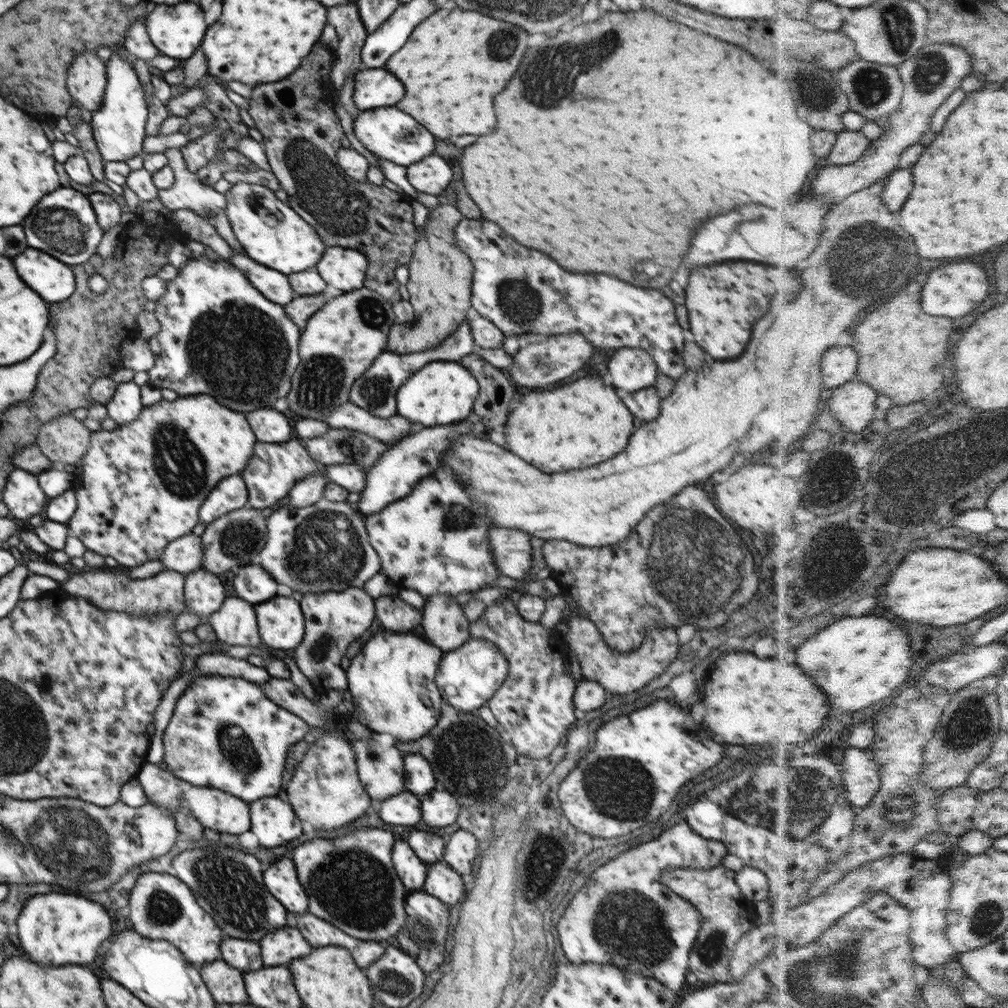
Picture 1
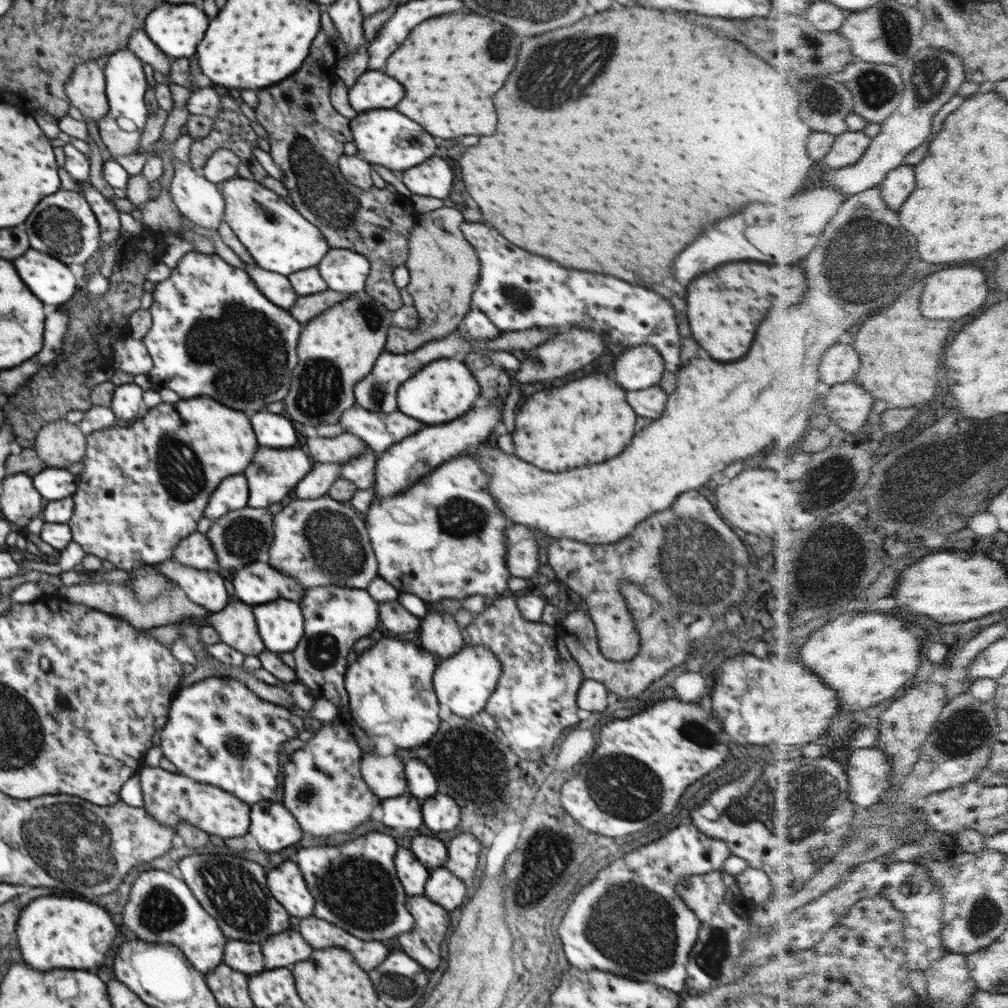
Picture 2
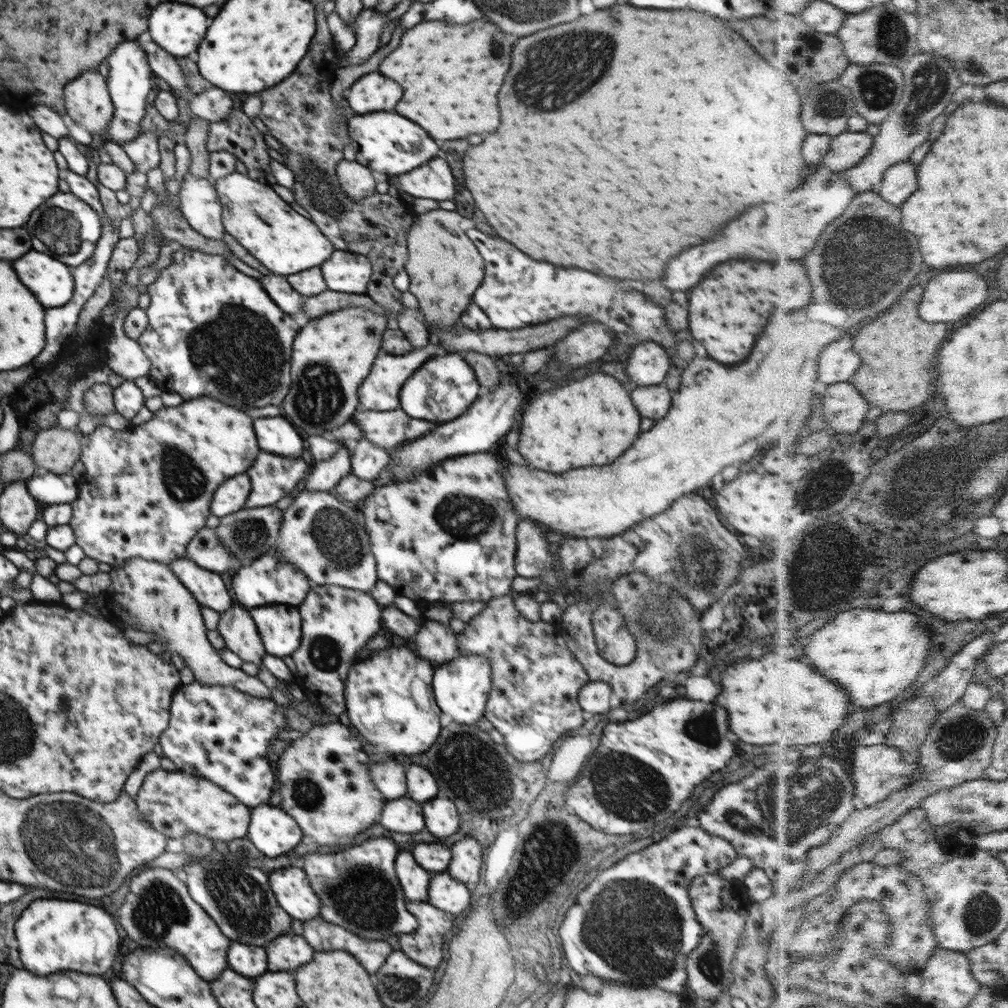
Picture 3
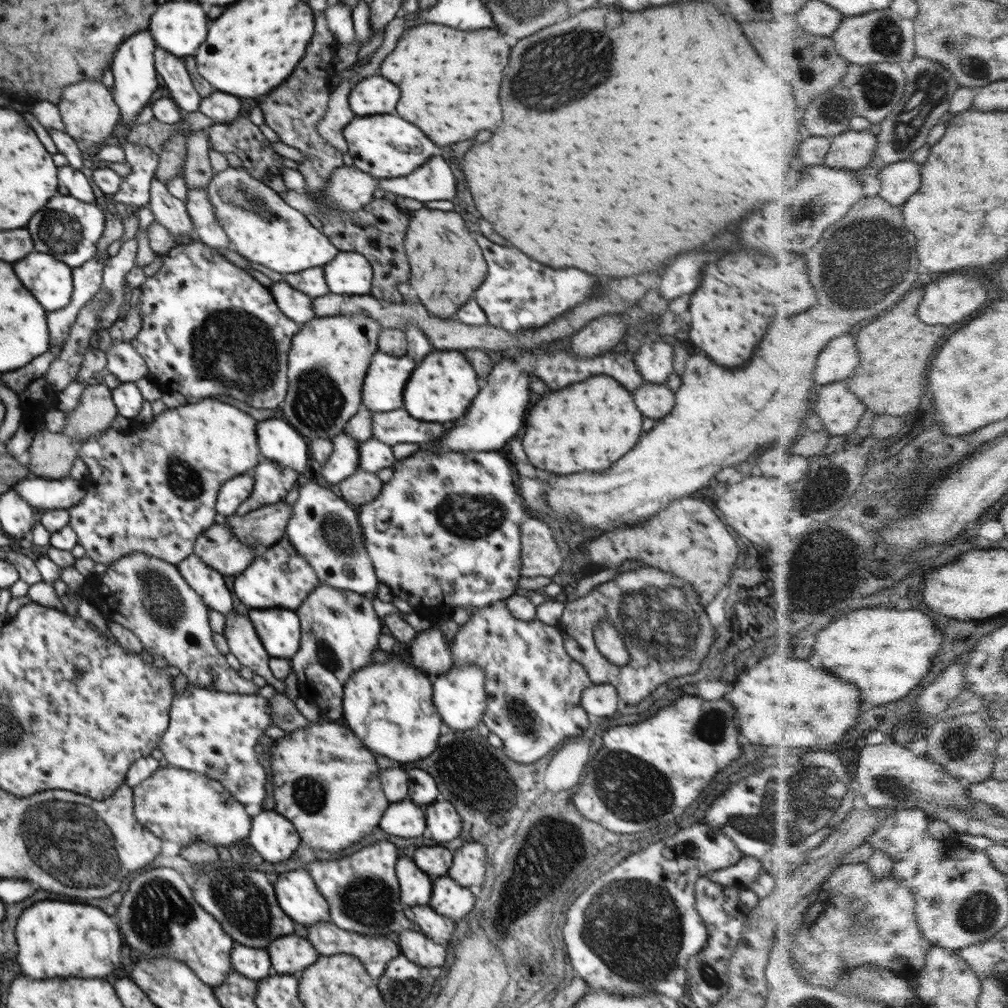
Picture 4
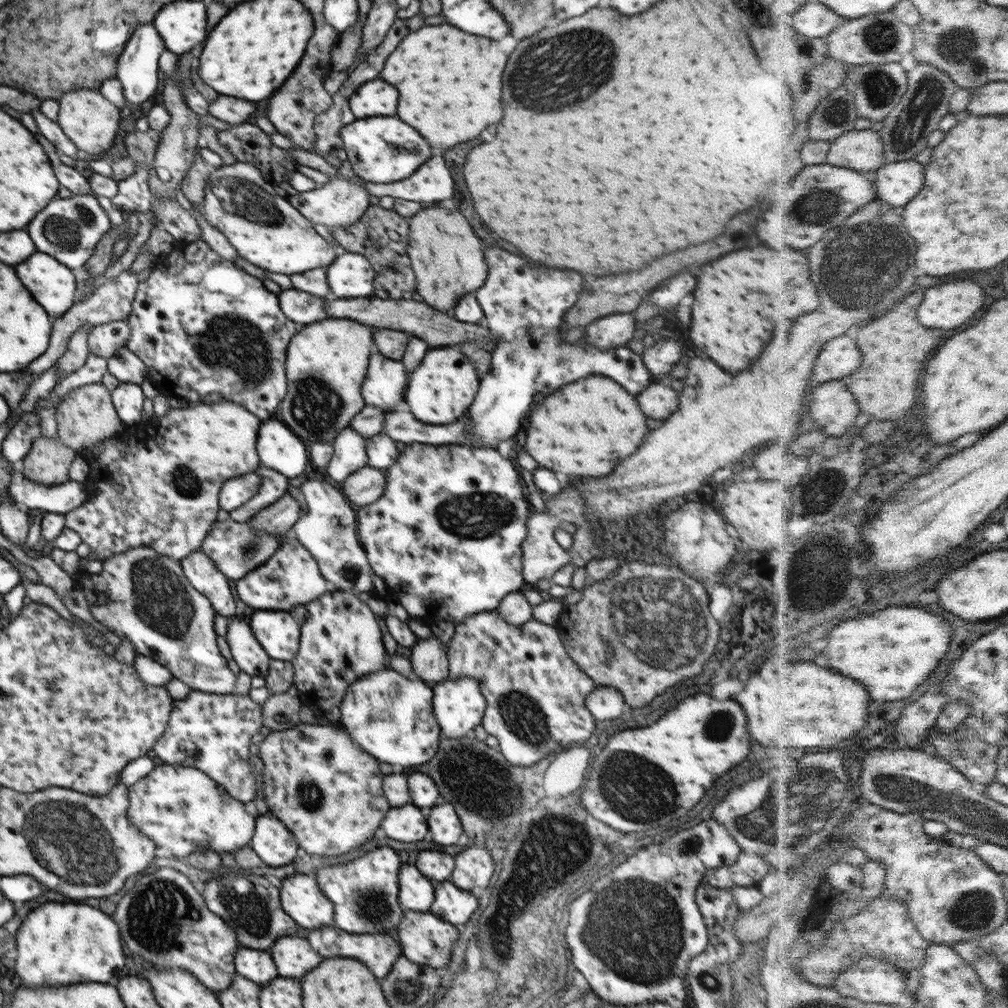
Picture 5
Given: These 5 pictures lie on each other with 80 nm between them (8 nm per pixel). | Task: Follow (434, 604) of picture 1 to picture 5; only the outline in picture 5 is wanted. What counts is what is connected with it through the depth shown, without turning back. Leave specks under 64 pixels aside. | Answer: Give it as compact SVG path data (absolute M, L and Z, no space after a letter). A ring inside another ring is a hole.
M436 634L430 638L418 639L411 647L411 652L409 664L420 680L433 686L449 678L447 645L442 644Z

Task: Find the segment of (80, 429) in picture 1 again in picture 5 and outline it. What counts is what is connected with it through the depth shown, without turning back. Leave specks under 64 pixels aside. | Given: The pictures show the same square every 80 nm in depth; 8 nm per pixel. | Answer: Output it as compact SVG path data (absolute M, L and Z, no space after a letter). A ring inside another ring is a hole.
M41 435L23 456L22 475L32 482L46 486L64 484L71 480L68 476L68 468L76 454L57 438L48 439Z

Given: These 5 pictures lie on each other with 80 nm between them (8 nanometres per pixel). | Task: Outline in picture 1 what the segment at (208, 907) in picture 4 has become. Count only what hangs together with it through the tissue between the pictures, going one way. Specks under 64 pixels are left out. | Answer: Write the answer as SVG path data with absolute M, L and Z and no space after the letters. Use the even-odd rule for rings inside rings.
M203 842L174 857L171 866L176 876L192 888L198 904L216 920L225 937L259 942L266 936L266 930L286 924L288 911L267 889L262 864L240 847L232 846L230 850Z

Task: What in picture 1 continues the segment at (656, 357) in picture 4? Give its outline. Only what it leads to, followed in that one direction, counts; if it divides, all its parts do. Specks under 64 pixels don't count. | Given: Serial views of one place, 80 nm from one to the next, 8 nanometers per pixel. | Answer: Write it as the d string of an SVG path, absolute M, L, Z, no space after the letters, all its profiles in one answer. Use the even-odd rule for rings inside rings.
M621 348L608 362L612 386L624 392L653 387L659 368L653 356L643 348Z

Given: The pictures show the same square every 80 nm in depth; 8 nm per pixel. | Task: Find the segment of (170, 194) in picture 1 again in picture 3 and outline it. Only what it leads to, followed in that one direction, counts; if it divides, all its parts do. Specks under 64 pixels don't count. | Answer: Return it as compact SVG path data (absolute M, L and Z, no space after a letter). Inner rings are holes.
M186 173L176 198L183 218L198 234L211 240L223 238L222 205L210 179Z

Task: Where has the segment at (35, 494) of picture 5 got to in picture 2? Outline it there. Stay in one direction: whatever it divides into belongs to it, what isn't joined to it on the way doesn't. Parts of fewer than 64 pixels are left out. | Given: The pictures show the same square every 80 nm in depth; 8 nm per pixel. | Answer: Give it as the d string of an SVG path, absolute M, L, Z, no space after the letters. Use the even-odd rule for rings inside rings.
M45 468L32 477L34 488L46 500L60 500L71 498L75 491L76 475L62 468Z

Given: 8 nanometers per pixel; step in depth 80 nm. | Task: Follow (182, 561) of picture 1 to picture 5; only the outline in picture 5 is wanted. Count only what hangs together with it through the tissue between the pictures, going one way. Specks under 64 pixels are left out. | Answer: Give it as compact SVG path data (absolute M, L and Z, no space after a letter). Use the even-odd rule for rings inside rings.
M229 518L216 521L212 525L200 550L206 553L224 576L237 581L251 570L262 566L281 547L285 537L288 537L288 534L271 535L265 530L255 529L250 523L238 523Z

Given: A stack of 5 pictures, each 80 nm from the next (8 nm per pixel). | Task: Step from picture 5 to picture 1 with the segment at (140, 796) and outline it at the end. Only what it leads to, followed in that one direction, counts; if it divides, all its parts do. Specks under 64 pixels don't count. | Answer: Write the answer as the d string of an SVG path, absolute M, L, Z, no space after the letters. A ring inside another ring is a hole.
M148 762L140 766L136 778L144 789L149 802L154 805L157 804L157 806L161 806L174 814L179 808L187 808L192 816L201 821L203 828L210 828L210 830L225 832L226 834L242 834L242 832L251 829L249 803L244 802L237 796L232 796L217 788L193 785L174 776L170 771L163 770Z

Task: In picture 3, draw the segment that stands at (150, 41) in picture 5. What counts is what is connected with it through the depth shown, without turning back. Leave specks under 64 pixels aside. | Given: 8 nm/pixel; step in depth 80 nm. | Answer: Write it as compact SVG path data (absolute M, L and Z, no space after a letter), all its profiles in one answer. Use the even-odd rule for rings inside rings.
M128 39L117 44L110 56L107 58L109 75L107 87L114 105L114 117L106 131L108 131L110 142L128 150L130 143L141 134L142 120L146 113L146 96L152 90L153 70L150 68L147 52L141 47L136 39Z

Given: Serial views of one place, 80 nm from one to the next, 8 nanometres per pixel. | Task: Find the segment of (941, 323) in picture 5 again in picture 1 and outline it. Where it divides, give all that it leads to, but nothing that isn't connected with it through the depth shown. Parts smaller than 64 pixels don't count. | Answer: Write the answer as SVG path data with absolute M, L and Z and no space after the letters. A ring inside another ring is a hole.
M960 262L960 264L948 264L940 270L934 270L930 276L930 282L924 290L924 308L926 312L934 316L952 316L962 318L968 316L974 308L978 308L988 296L990 296L990 280L984 266L974 262Z

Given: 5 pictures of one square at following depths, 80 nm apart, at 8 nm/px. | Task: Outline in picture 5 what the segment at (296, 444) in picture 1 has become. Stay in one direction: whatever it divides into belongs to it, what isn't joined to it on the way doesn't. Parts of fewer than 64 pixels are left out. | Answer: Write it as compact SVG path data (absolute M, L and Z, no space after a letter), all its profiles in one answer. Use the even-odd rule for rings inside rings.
M262 465L258 470L261 485L258 492L246 504L229 512L229 518L238 523L246 523L263 508L274 504L284 493L288 492L288 480L283 474Z

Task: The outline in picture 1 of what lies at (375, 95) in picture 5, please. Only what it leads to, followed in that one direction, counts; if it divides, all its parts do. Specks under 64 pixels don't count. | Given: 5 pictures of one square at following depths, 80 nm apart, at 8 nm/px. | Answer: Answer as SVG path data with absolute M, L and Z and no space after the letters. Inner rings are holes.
M368 68L356 72L353 101L358 110L394 106L404 96L404 86L386 70Z

